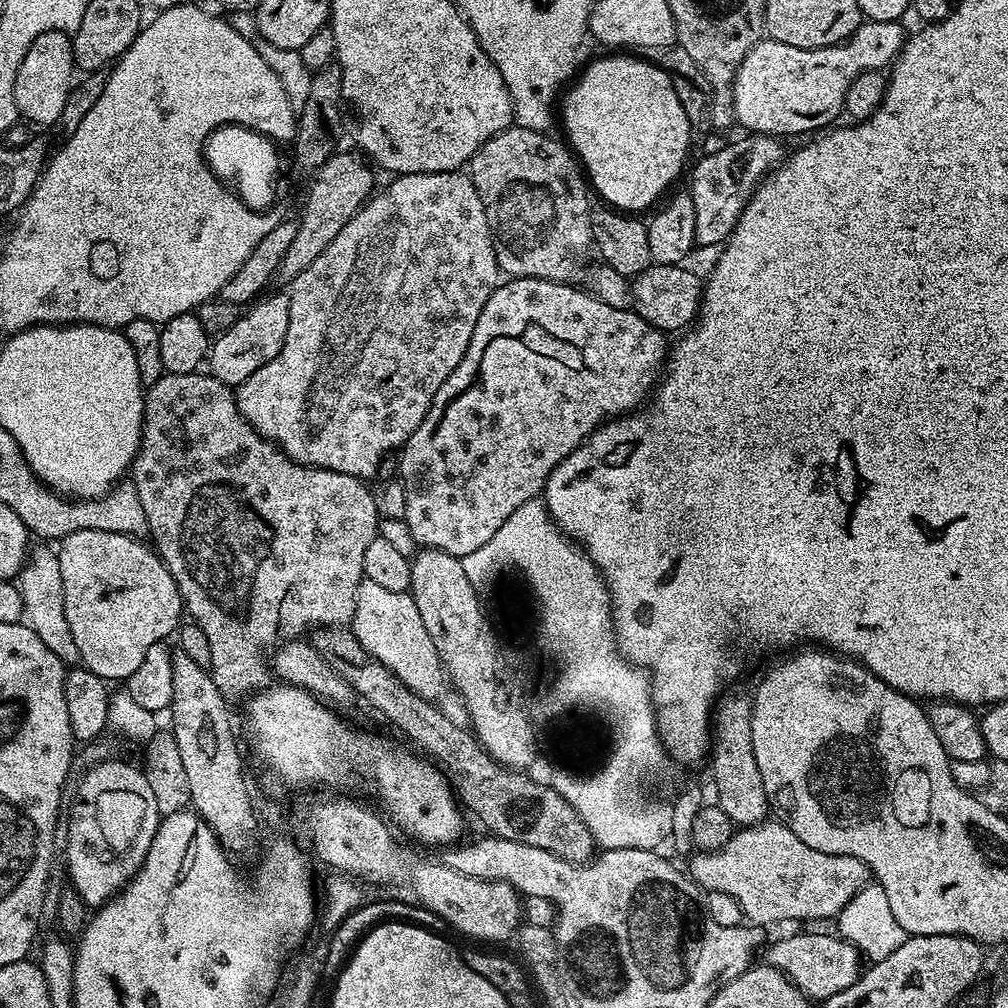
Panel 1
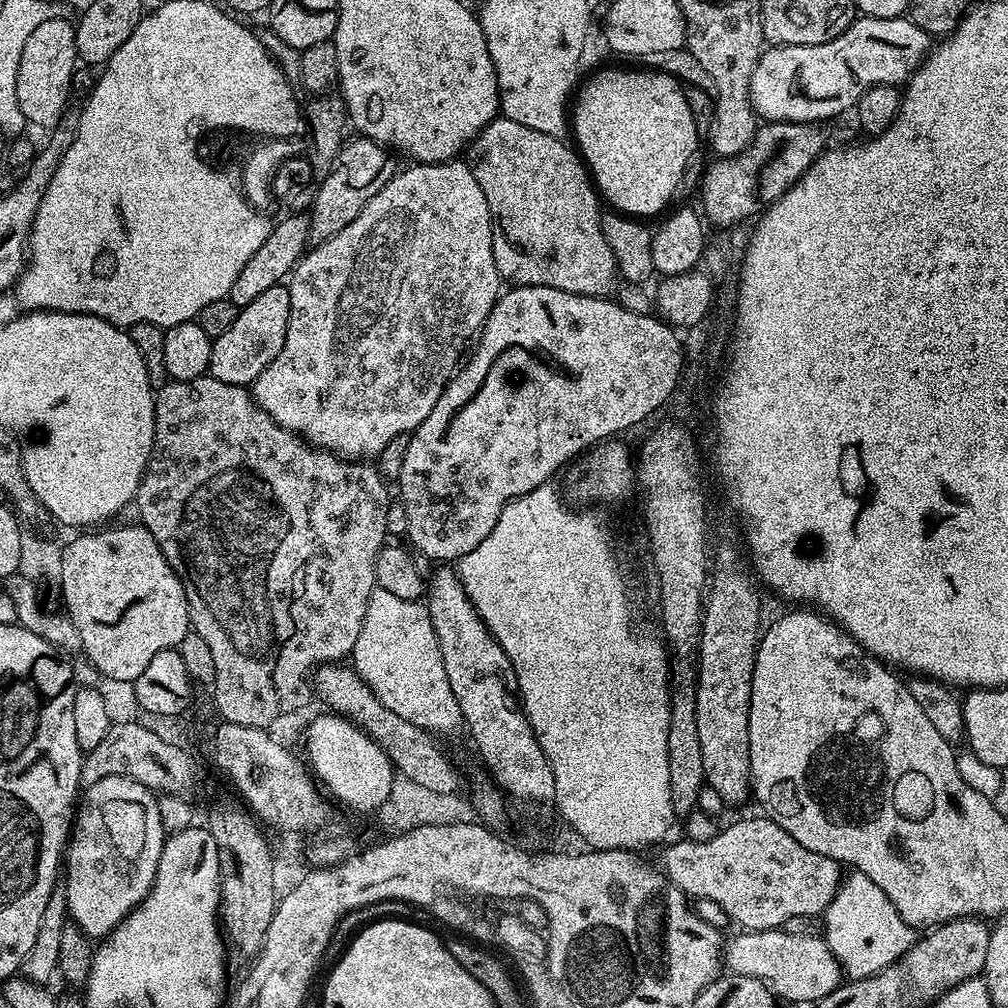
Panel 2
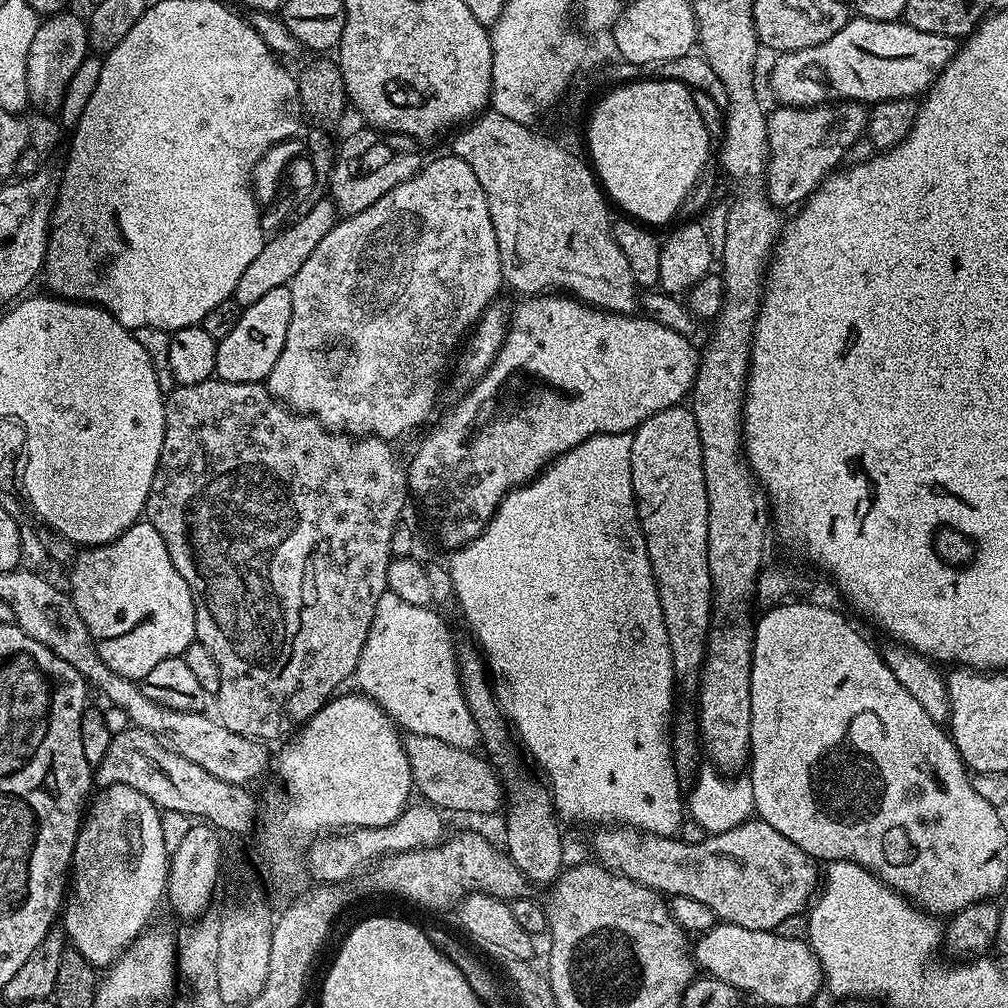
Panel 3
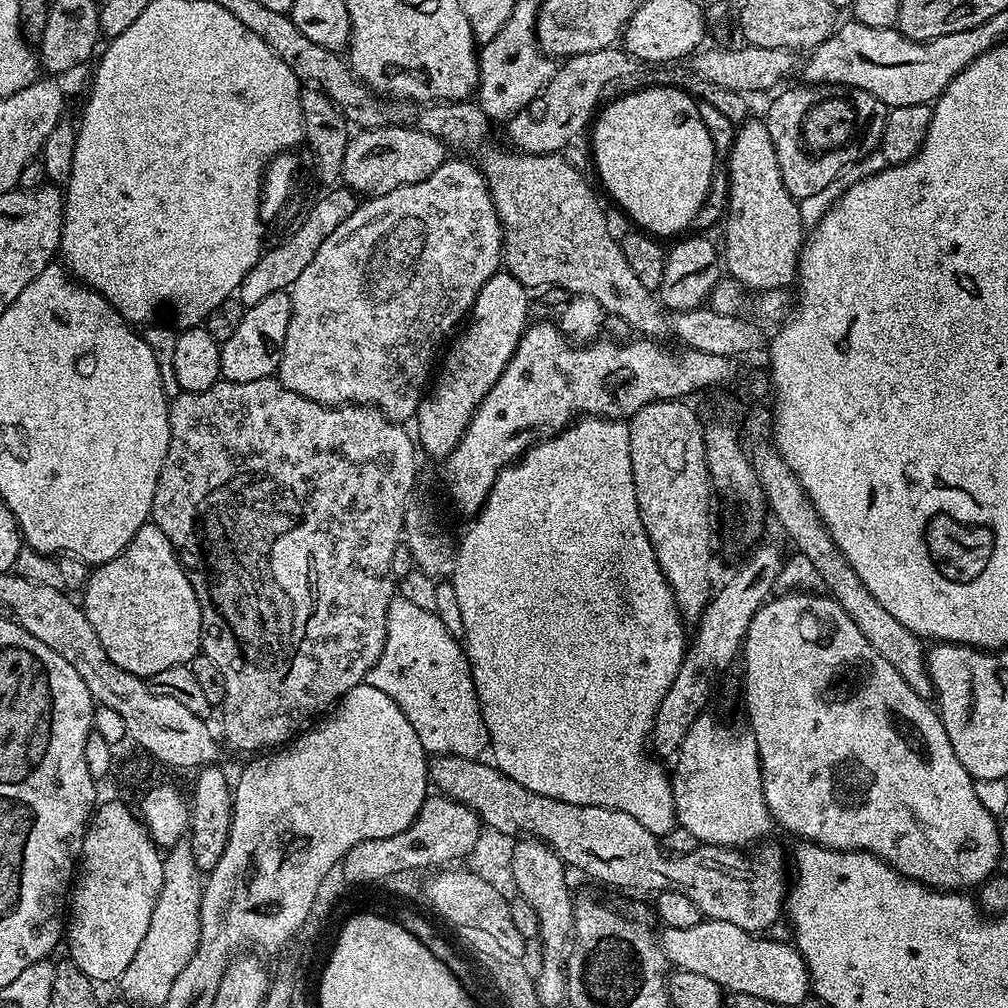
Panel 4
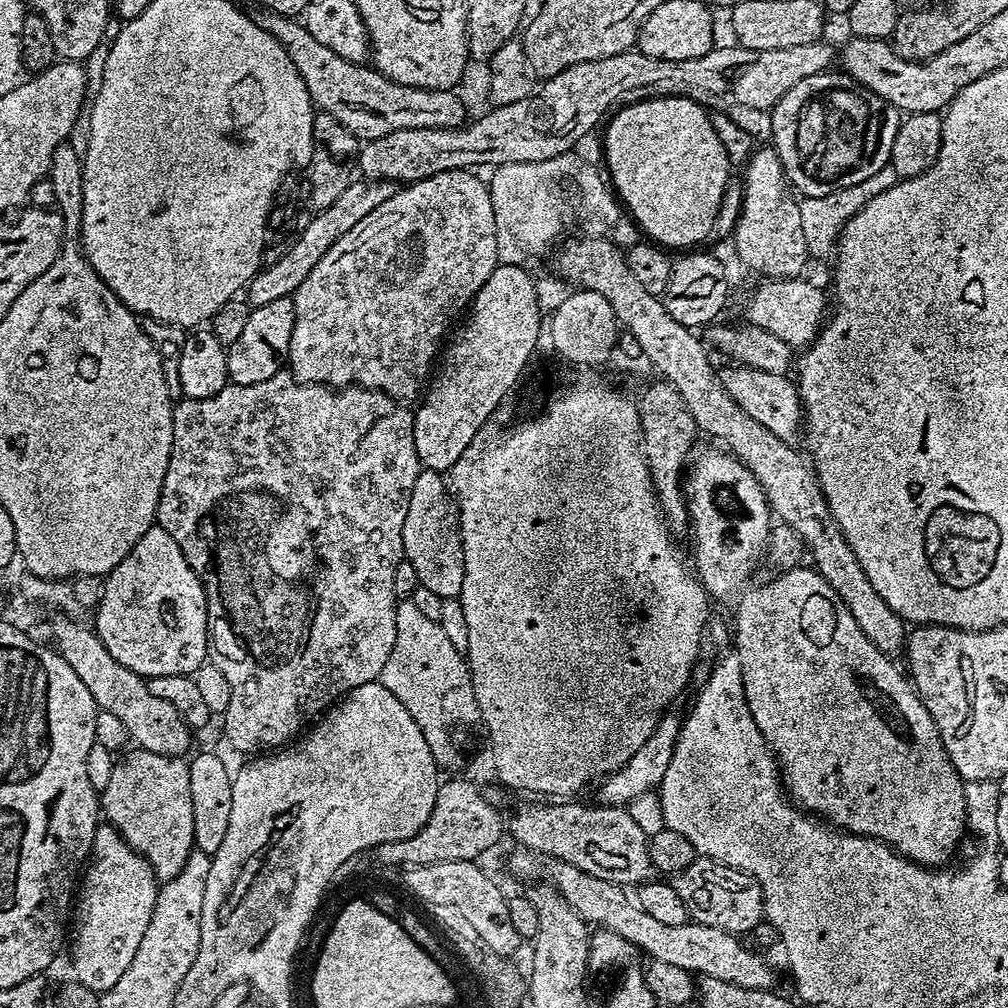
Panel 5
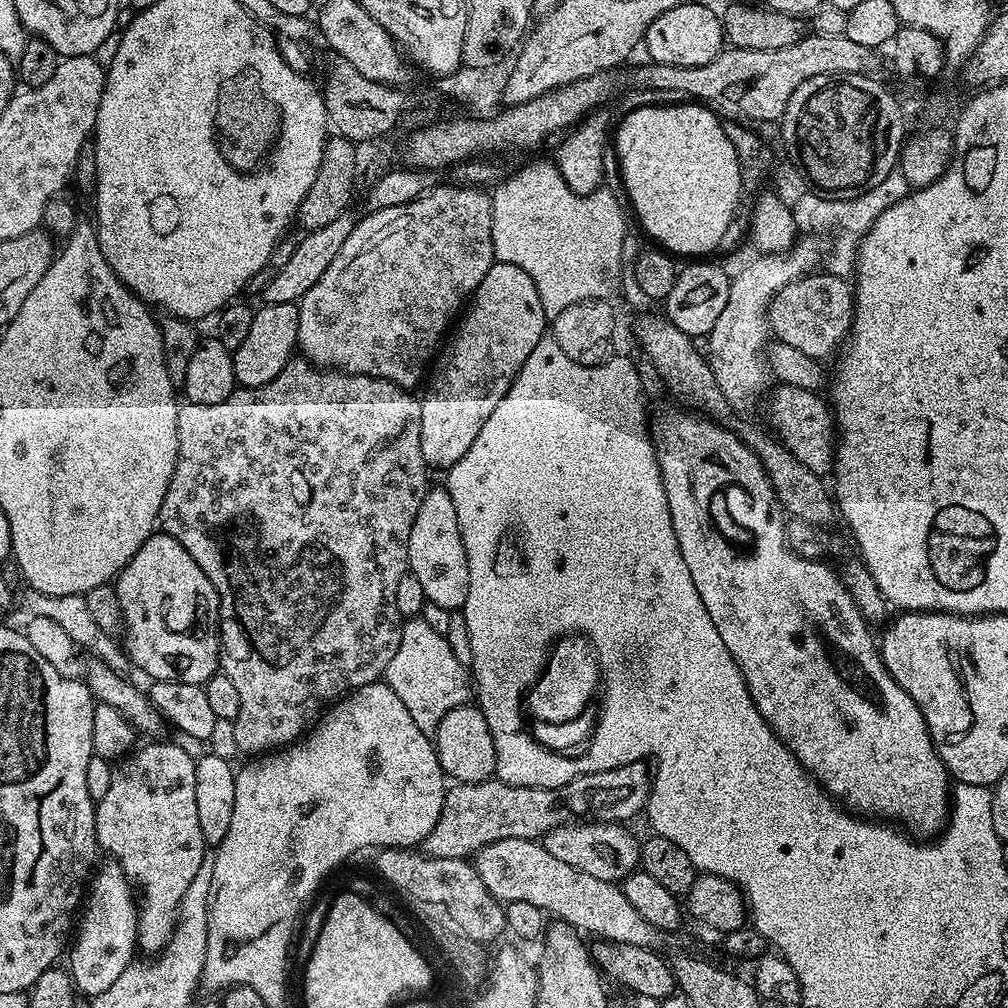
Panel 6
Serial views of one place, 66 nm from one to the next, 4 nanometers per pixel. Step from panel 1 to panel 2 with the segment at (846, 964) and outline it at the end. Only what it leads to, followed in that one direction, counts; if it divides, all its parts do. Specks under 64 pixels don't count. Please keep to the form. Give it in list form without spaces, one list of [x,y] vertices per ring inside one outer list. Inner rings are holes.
[[[770,928],[767,932],[740,930],[737,933],[722,948],[722,960],[731,975],[758,978],[773,996],[781,1001],[789,1000],[792,1004],[815,1005],[840,987],[841,966],[820,936],[803,936],[780,928]]]

